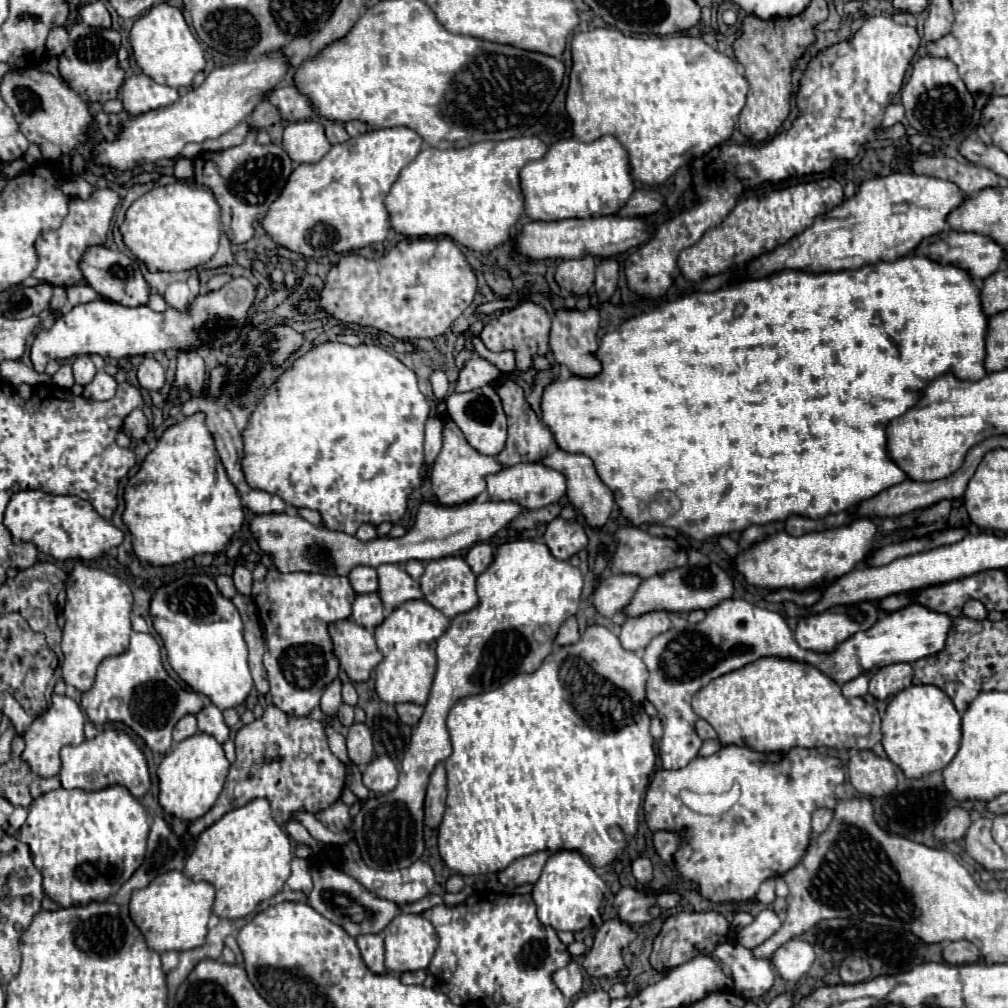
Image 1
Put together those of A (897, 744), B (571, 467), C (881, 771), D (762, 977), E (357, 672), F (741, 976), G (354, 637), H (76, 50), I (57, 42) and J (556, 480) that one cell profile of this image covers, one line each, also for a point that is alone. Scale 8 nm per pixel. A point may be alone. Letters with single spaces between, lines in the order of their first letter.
A
B
C
D F
E G
H
I
J

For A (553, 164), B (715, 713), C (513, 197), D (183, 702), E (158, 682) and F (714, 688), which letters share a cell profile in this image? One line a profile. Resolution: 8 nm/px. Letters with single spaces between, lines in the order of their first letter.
A
B F
C
D E

